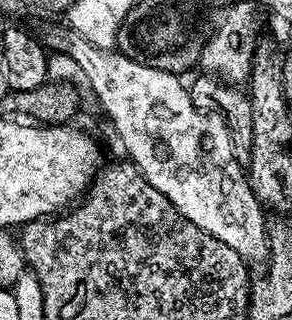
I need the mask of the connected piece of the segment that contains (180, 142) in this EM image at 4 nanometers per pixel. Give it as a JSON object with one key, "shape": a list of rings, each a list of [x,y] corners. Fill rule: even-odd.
{"shape":[[[66,24],[49,27],[41,34],[41,41],[48,51],[67,53],[77,60],[86,78],[90,79],[98,109],[107,113],[120,144],[127,149],[126,157],[142,172],[145,180],[149,180],[149,184],[153,184],[153,188],[157,188],[157,192],[161,192],[161,196],[165,196],[165,200],[169,200],[169,204],[185,216],[185,220],[197,224],[201,232],[209,232],[209,236],[221,240],[221,244],[229,244],[229,248],[233,248],[233,252],[240,254],[248,264],[254,264],[268,253],[269,222],[263,219],[265,207],[253,192],[244,163],[235,158],[231,133],[218,117],[193,104],[191,91],[185,82],[183,86],[184,79],[180,75],[170,74],[161,68],[149,68],[149,64],[141,64],[115,48],[97,48],[97,44],[89,44],[81,32]]]}

